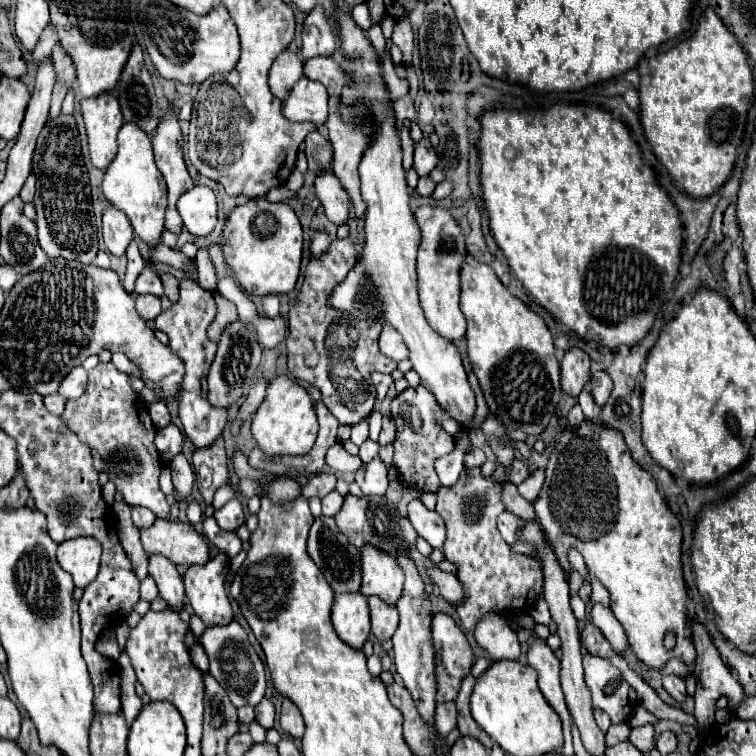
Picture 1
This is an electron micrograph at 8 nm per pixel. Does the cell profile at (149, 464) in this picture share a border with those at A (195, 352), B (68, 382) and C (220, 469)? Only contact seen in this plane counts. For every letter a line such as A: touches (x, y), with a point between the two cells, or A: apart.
A: apart
B: touches (83, 391)
C: apart

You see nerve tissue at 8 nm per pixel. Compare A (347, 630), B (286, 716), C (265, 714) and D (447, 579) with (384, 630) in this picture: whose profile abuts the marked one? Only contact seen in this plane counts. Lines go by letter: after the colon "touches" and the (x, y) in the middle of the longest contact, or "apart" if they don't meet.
A: touches (369, 616)
B: apart
C: apart
D: apart

